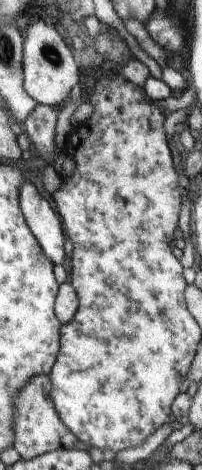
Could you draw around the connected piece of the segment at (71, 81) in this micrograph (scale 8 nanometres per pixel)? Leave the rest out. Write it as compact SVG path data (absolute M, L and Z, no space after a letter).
M44 21L32 22L26 30L24 41L24 86L26 91L40 105L58 107L60 102L70 94L74 84L80 80L80 70L72 58L70 48L64 38L56 32L56 28L48 26Z

